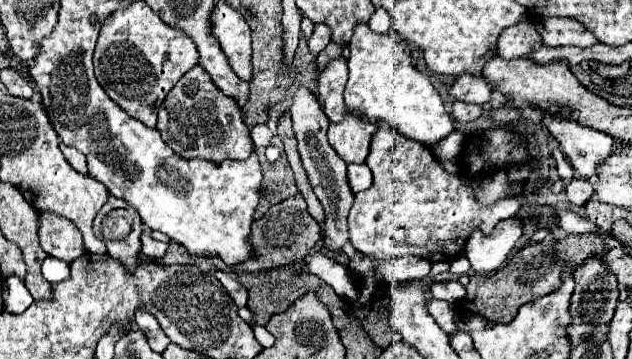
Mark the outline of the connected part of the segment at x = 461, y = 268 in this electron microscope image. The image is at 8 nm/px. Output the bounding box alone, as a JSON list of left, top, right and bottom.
[450,253,470,275]

